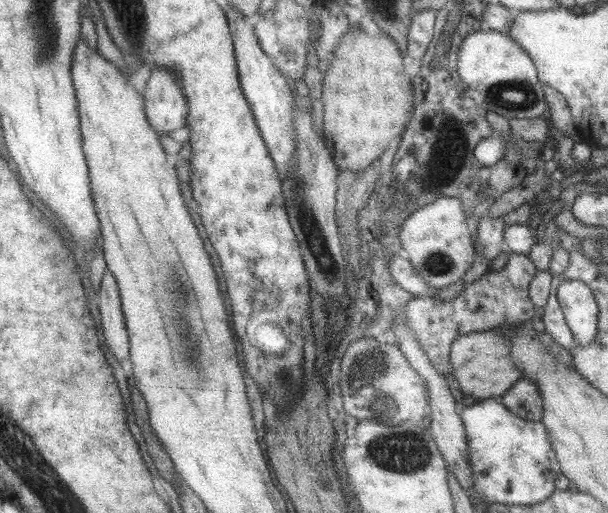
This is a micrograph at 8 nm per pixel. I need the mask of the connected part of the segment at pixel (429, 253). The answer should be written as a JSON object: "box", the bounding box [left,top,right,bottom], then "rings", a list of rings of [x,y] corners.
{"box":[400,197,476,288],"rings":[[[443,197],[421,210],[414,212],[404,224],[400,237],[406,256],[433,288],[445,288],[459,282],[475,262],[476,248],[473,243],[472,222],[465,213],[464,200]]]}

